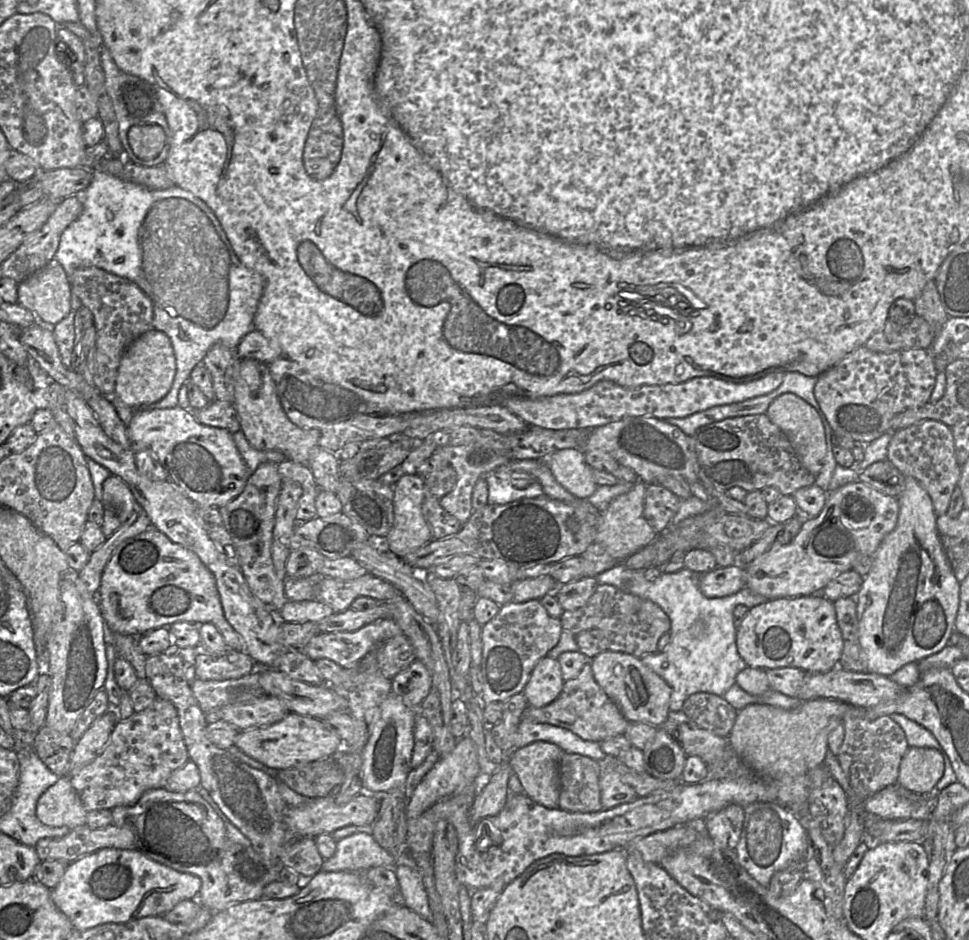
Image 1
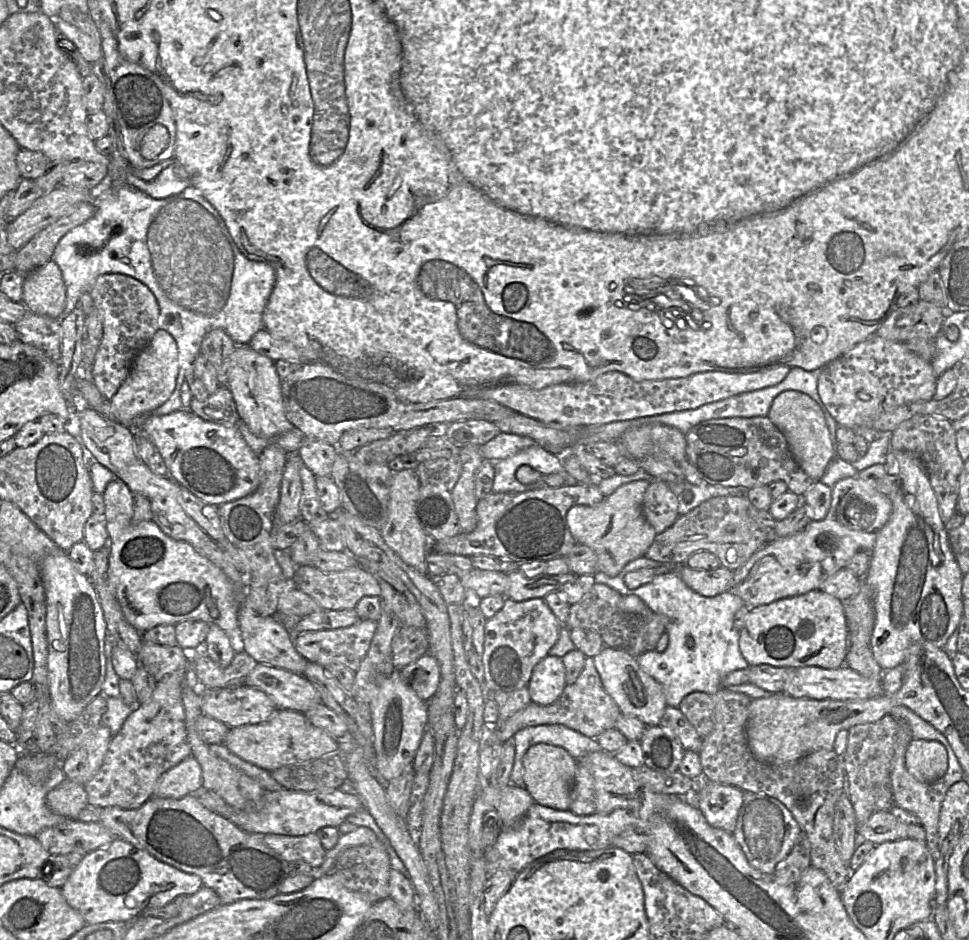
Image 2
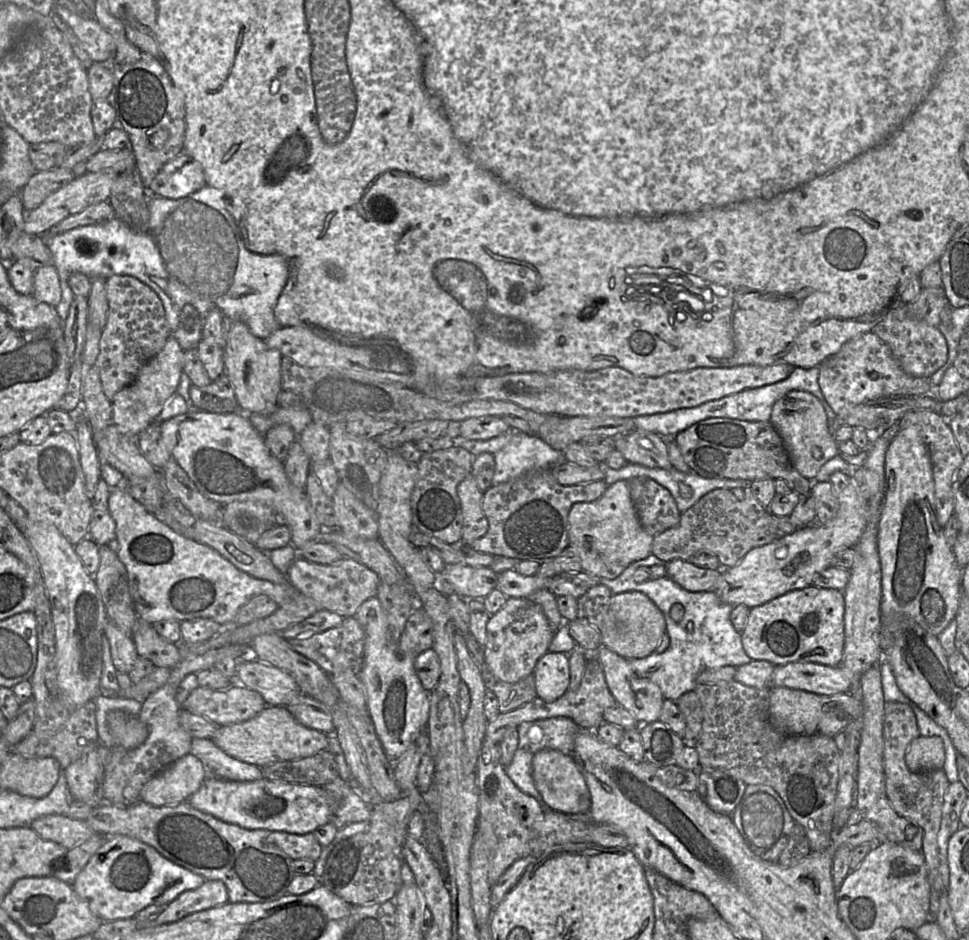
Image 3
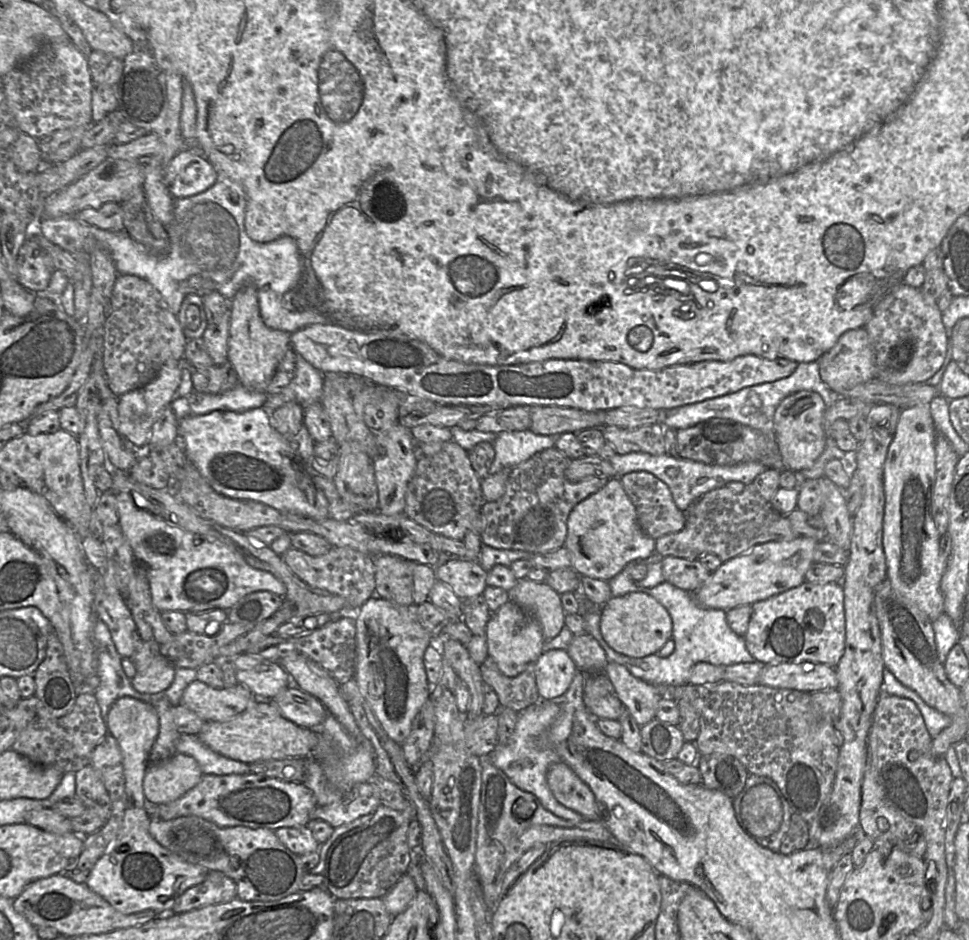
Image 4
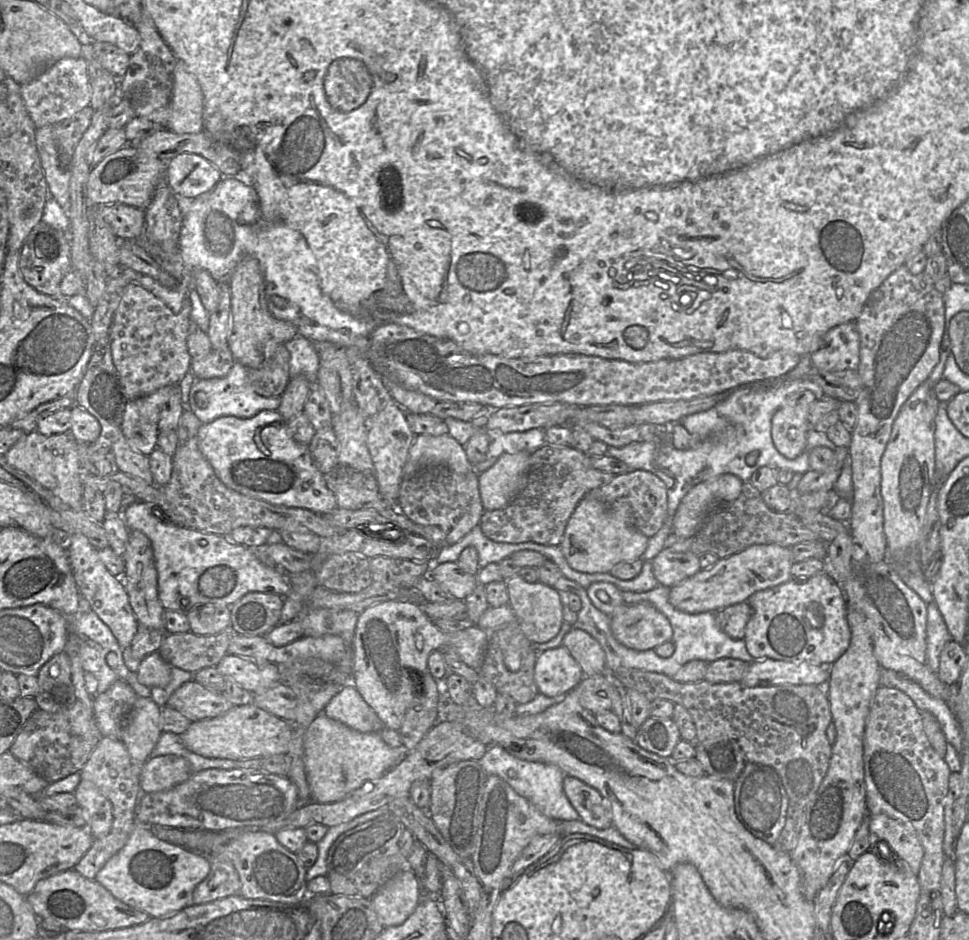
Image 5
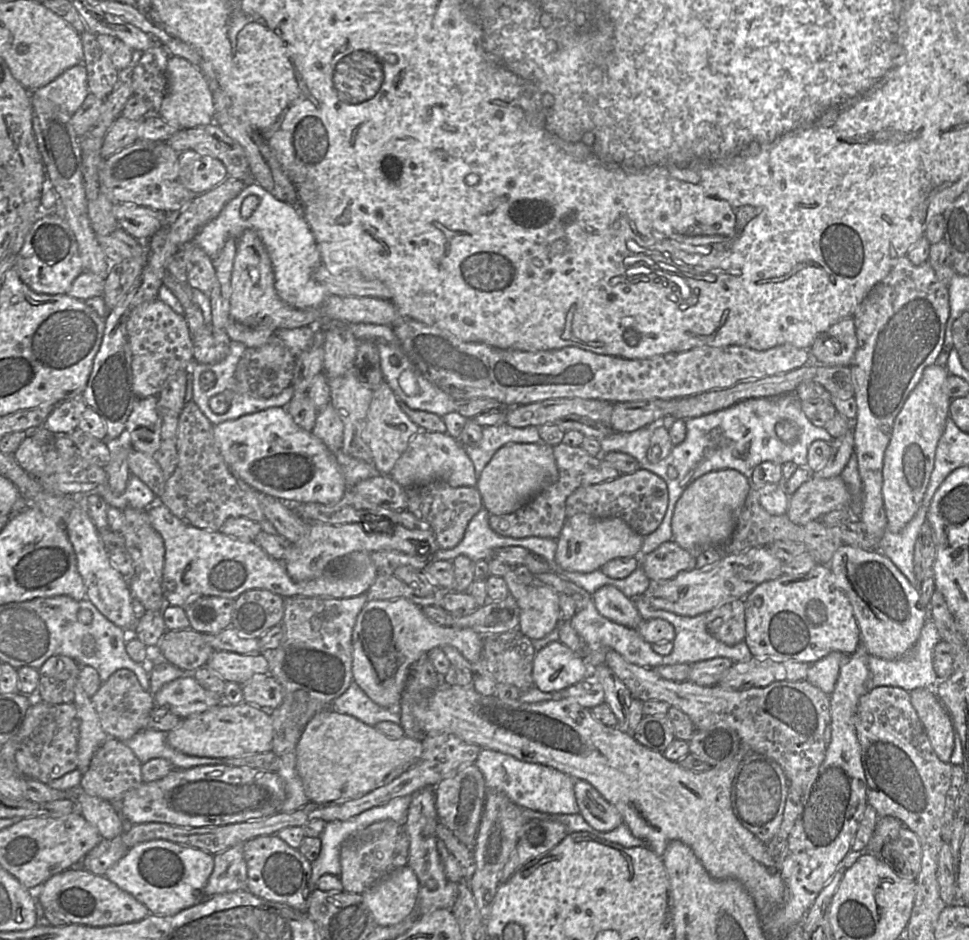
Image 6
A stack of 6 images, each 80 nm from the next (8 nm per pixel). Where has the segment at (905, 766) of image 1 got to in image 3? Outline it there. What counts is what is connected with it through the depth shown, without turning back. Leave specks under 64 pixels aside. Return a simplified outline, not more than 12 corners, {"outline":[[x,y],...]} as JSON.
{"outline":[[939,736],[913,739],[905,762],[914,773],[943,769]]}

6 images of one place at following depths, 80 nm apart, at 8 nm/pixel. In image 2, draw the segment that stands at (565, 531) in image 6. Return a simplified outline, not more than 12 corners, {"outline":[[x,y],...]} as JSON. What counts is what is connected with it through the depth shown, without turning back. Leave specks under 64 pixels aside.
{"outline":[[623,484],[566,522],[615,577],[657,534],[642,513],[649,484]]}

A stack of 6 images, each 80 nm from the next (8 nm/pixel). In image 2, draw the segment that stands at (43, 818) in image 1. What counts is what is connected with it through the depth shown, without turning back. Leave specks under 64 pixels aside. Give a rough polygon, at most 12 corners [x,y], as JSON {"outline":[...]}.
{"outline":[[65,778],[46,795],[54,813],[76,819],[88,805],[83,785]]}

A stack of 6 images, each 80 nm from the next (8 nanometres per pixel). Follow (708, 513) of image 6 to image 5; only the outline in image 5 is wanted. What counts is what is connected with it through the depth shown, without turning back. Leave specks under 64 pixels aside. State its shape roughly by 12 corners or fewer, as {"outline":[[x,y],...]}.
{"outline":[[726,473],[681,499],[672,532],[693,536],[717,504],[735,500],[743,481]]}

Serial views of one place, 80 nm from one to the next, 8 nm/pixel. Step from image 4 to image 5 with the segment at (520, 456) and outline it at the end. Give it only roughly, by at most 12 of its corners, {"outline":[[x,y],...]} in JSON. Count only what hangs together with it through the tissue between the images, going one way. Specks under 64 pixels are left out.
{"outline":[[541,428],[510,433],[485,429],[485,459],[477,474],[504,453],[534,453],[547,444]]}

